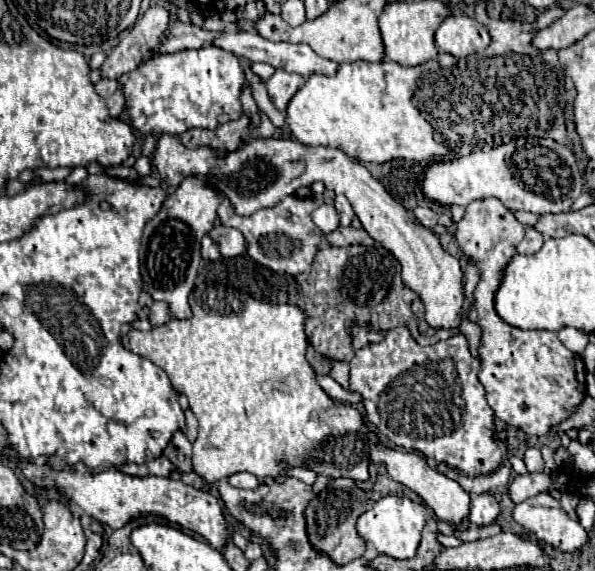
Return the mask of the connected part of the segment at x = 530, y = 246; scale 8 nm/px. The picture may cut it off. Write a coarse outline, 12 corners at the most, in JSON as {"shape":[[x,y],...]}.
{"shape":[[527,227],[517,253],[533,255],[543,247],[543,235]]}

